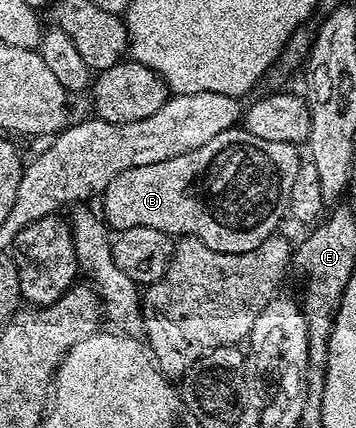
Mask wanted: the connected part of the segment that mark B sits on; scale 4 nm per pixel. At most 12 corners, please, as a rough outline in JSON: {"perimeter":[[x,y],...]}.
{"perimeter":[[243,127],[114,175],[102,216],[254,251],[302,162]]}

